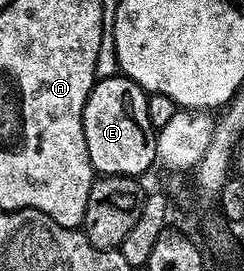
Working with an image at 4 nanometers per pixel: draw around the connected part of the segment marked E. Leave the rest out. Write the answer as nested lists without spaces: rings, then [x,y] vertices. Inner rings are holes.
[[[122,75],[98,80],[84,107],[84,136],[96,174],[142,178],[158,162],[156,132],[151,125],[148,92]]]

